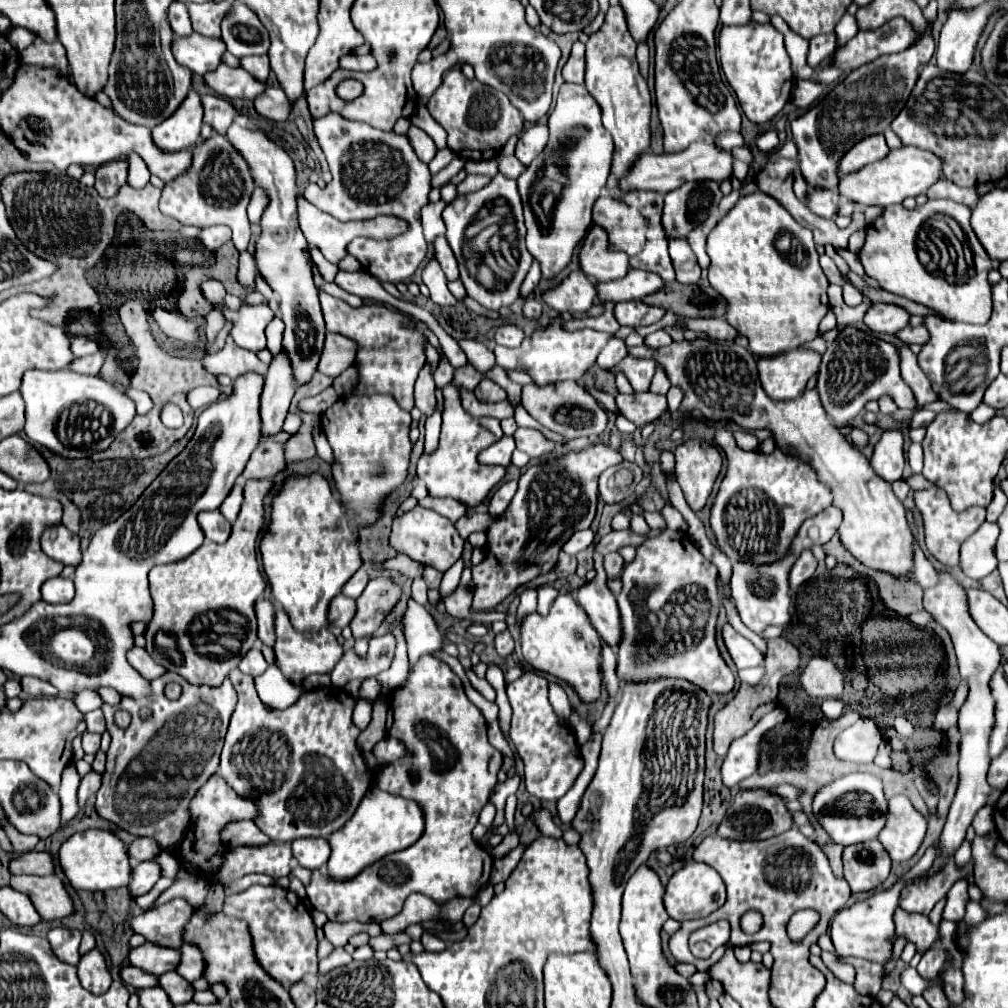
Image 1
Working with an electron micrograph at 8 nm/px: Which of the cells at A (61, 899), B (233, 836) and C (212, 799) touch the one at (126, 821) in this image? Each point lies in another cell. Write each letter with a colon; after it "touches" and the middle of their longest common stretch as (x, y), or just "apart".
A: apart
B: apart
C: touches (189, 811)

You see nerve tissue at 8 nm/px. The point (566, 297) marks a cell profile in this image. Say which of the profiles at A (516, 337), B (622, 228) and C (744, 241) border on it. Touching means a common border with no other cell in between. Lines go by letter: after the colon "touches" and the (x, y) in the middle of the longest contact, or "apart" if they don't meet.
A: apart
B: apart
C: apart

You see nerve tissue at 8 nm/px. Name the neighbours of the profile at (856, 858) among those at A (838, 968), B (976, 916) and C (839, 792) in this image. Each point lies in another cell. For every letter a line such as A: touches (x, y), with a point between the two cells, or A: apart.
A: apart
B: apart
C: touches (860, 842)

